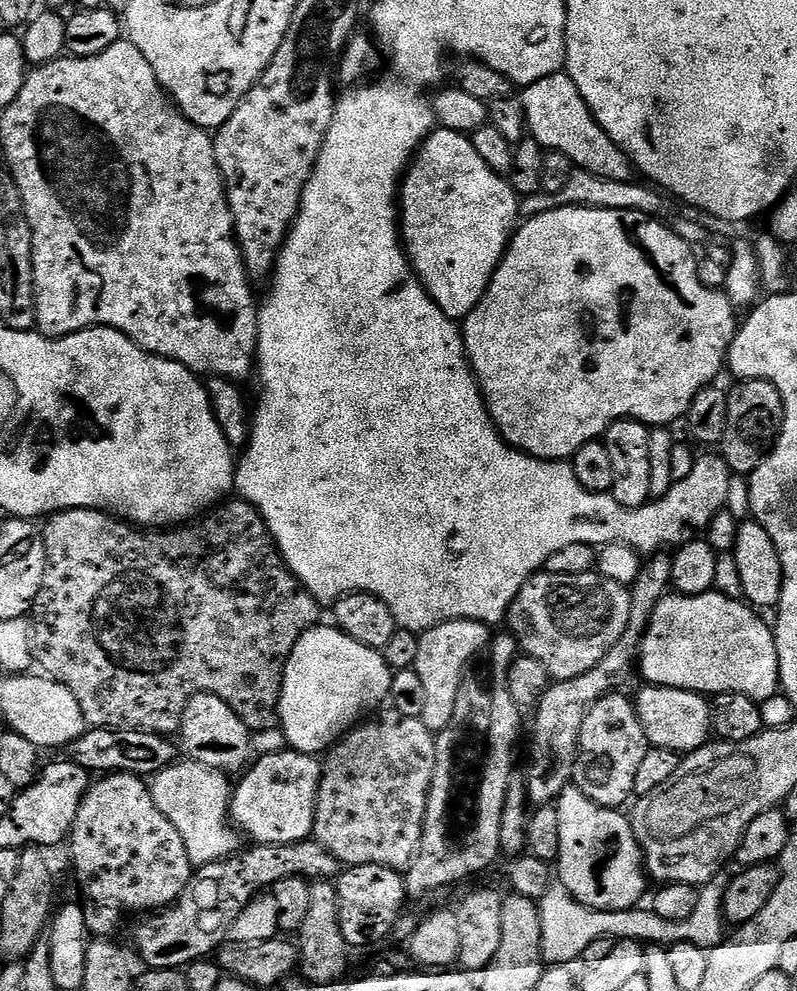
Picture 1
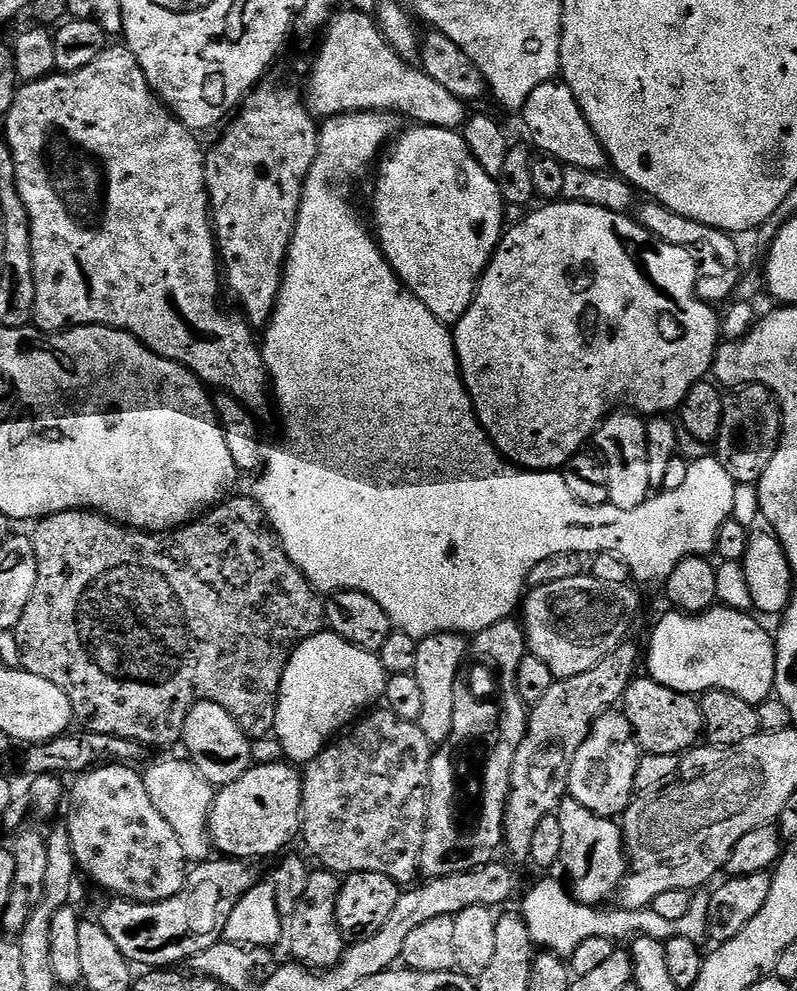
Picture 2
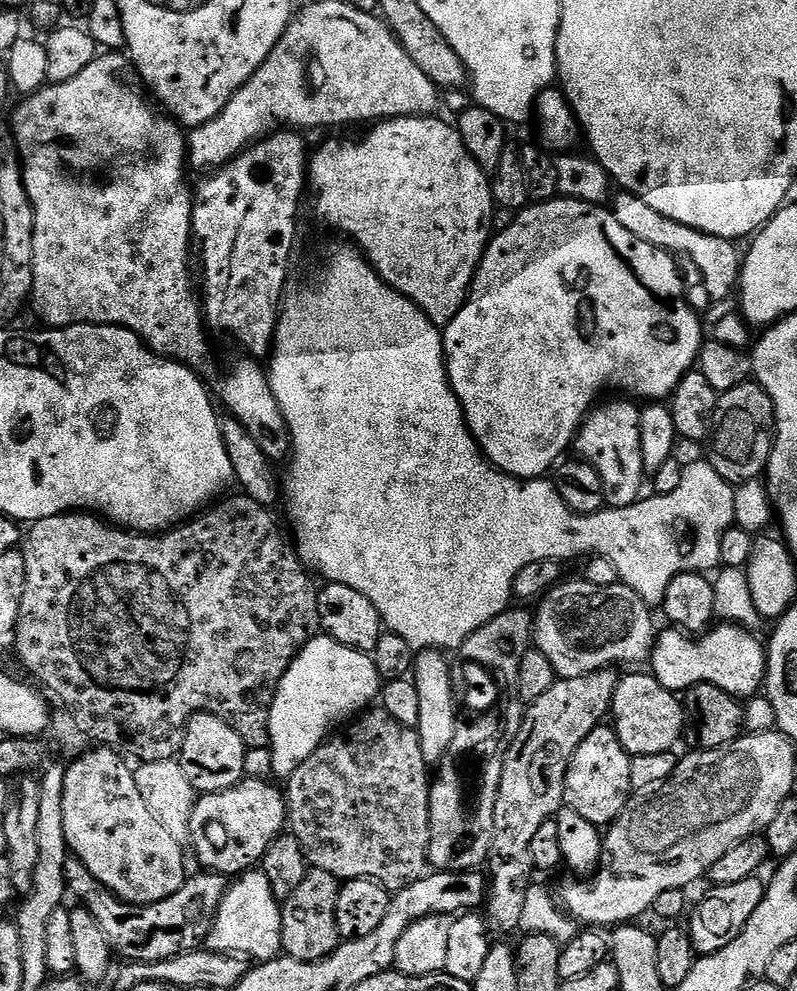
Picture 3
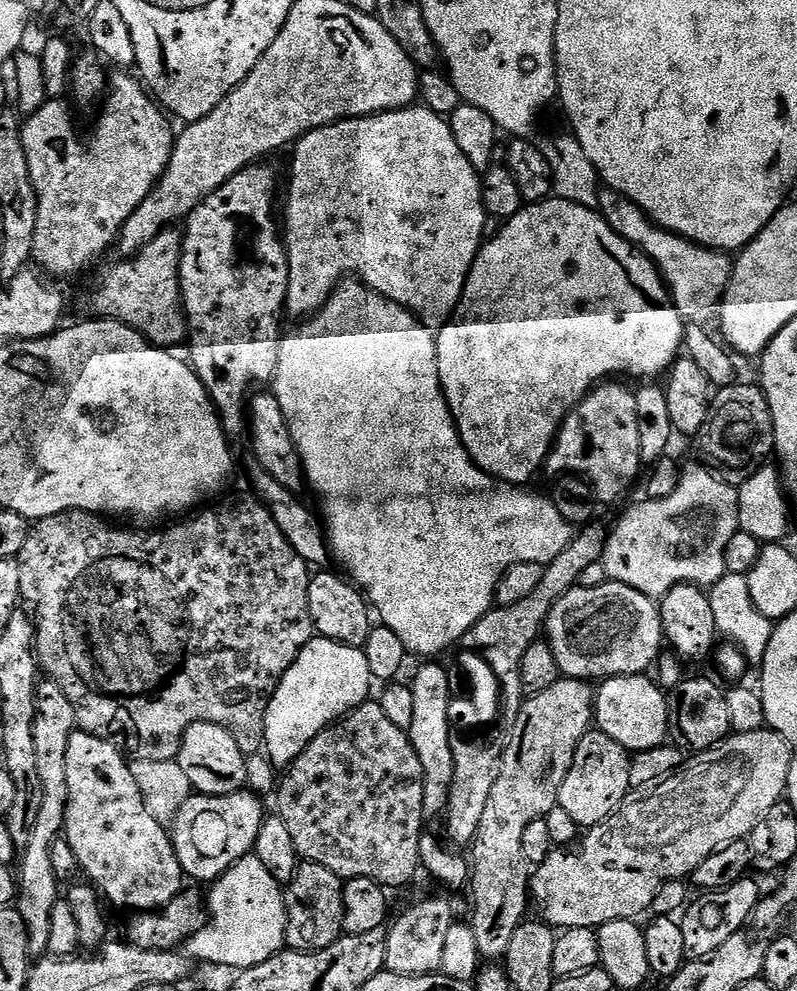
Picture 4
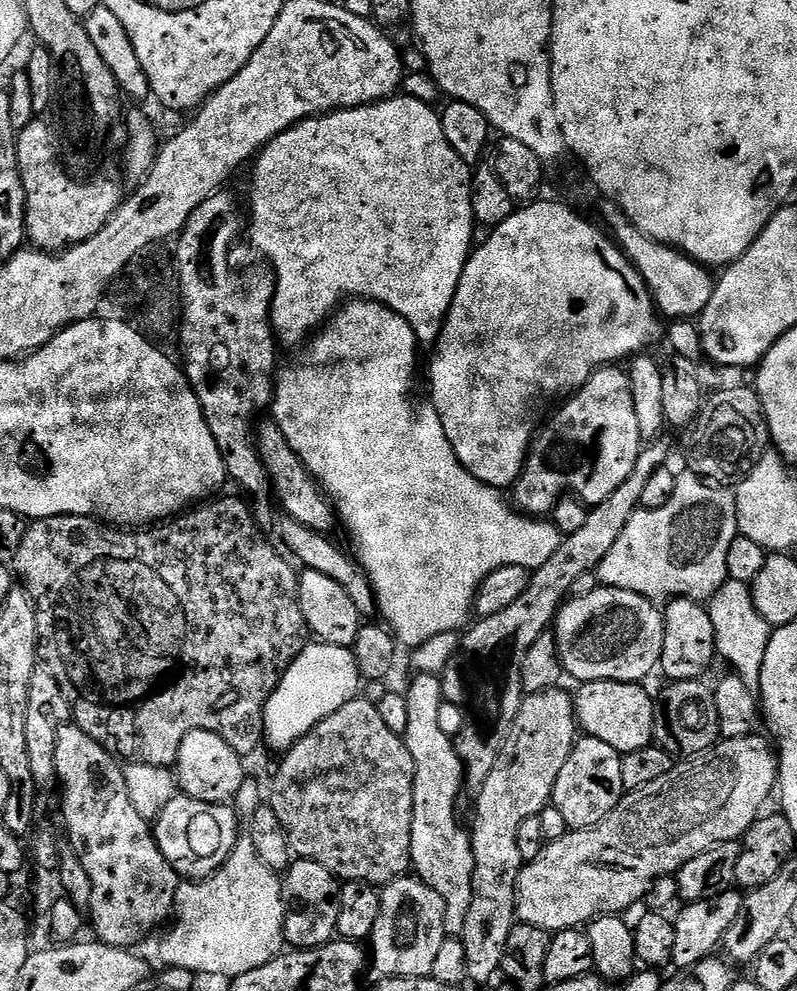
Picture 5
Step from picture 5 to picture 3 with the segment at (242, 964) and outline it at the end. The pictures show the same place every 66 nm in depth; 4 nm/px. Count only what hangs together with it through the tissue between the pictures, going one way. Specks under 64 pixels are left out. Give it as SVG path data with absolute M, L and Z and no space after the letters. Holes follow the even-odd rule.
M249 870L227 885L216 921L208 932L207 947L213 952L227 952L245 957L253 962L275 960L282 949L281 901L276 900L266 874Z

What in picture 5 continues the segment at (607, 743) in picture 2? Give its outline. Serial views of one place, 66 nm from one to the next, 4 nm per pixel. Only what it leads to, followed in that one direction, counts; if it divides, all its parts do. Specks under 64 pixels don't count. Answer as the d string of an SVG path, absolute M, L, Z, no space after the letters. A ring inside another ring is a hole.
M585 735L577 739L570 758L566 758L566 766L562 766L562 774L558 774L558 782L554 782L550 801L551 807L562 814L569 830L598 826L620 805L625 793L622 786L623 761L623 755L607 742L598 742L598 738Z

